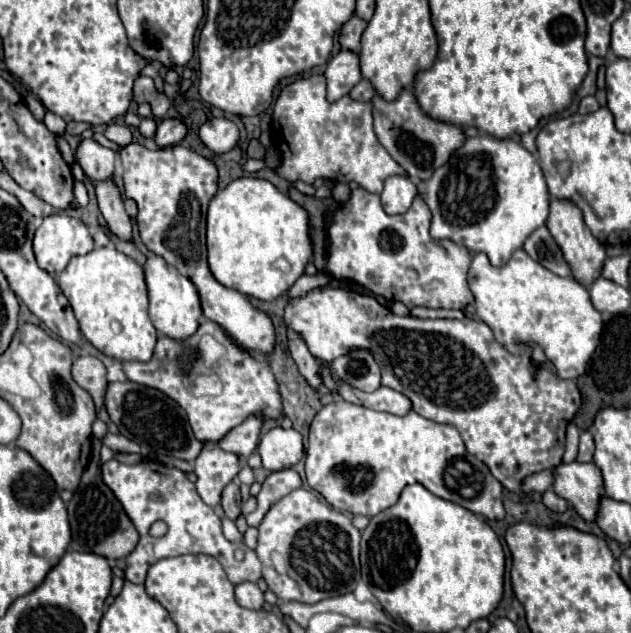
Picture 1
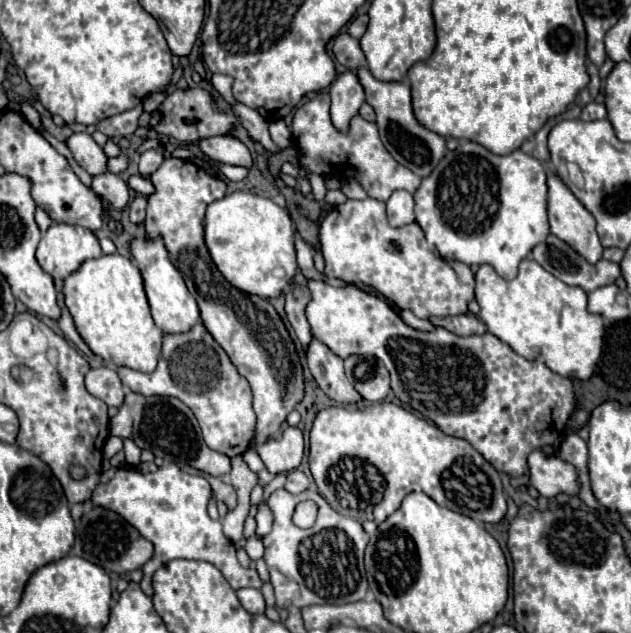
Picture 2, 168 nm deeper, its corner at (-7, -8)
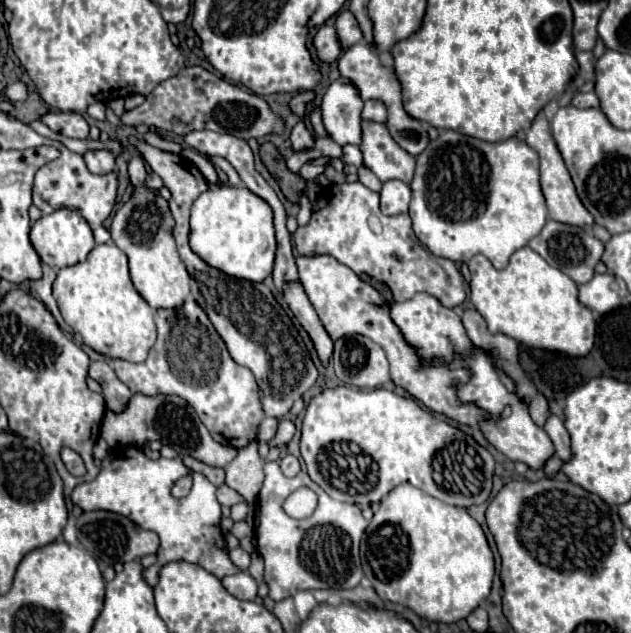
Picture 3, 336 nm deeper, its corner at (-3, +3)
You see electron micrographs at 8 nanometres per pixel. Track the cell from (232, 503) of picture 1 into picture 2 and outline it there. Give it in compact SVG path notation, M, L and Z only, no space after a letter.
M204 472L202 476L212 484L212 490L214 490L214 494L216 494L216 500L222 500L222 502L228 506L228 510L234 510L236 504L238 504L234 488L232 488L226 480L222 480L222 478L214 478L214 476L206 474L206 472Z

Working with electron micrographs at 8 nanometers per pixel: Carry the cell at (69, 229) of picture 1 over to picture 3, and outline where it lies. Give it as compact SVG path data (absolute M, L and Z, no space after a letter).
M56 209L50 215L42 215L30 231L30 241L36 249L36 253L40 255L42 263L62 269L68 265L76 265L80 261L86 259L86 255L92 251L94 237L92 237L92 229L90 225L84 221L84 217L80 217L80 213L76 209Z

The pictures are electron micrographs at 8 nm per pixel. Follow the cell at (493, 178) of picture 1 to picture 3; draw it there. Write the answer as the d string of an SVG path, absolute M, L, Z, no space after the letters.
M444 131L438 139L430 141L424 153L418 155L410 189L410 217L414 219L414 233L418 241L434 255L452 259L456 263L466 263L474 255L482 253L496 269L504 269L510 255L528 245L528 241L540 233L548 219L548 209L540 191L538 153L516 137L488 143L458 131Z

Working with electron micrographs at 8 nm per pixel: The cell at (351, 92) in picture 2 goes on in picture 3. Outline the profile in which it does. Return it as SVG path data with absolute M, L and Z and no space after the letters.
M336 79L330 83L322 97L322 119L330 137L338 145L360 143L360 111L362 99L356 85L350 79Z

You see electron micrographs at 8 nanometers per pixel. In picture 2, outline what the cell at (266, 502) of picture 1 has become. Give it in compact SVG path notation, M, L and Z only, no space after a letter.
M300 470L288 472L288 480L286 480L286 486L284 486L284 488L286 488L288 492L292 492L292 494L304 492L304 490L308 488L308 478L306 478L306 474L300 472Z

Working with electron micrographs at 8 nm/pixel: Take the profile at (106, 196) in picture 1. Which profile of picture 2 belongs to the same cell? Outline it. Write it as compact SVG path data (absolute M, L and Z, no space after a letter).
M102 172L102 174L94 176L92 190L102 200L108 200L116 210L122 210L128 204L128 184L112 172Z

